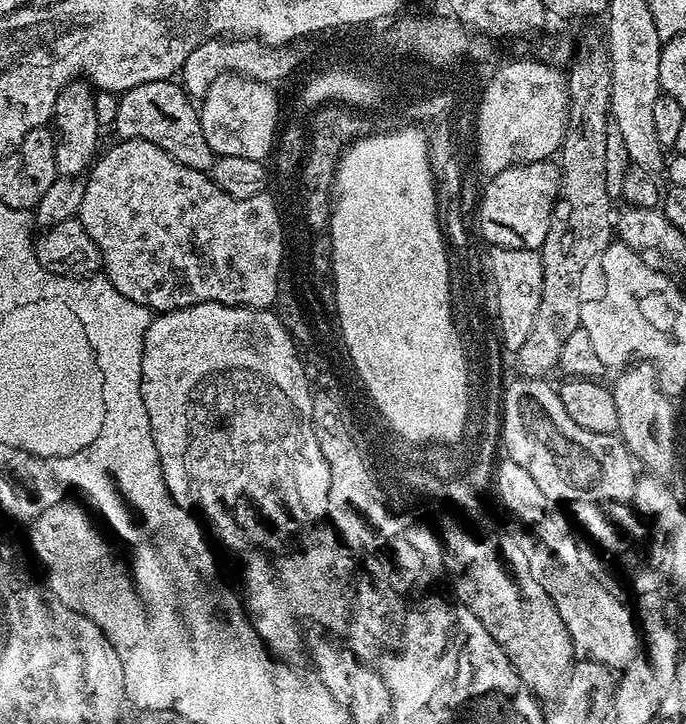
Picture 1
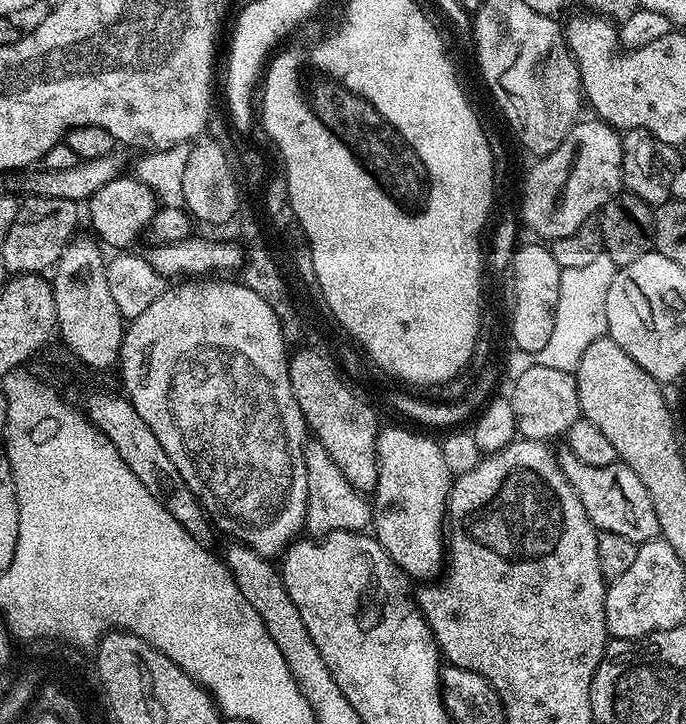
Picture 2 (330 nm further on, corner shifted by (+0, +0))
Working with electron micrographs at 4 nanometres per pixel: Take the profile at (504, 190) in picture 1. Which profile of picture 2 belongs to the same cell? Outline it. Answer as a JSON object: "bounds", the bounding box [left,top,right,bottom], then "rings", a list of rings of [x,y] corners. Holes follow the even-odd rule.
{"bounds":[518,118,622,242],"rings":[[[599,118],[591,119],[577,122],[558,150],[539,157],[524,180],[524,201],[518,207],[523,227],[533,228],[540,236],[549,236],[552,242],[575,235],[622,188],[621,133]]]}

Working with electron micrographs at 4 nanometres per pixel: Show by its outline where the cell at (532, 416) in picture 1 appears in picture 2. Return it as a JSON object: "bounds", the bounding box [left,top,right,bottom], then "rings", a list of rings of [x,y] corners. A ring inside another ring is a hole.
{"bounds":[558,450,661,546],"rings":[[[567,450],[561,451],[558,459],[570,486],[574,486],[574,494],[578,494],[582,506],[586,506],[586,514],[597,530],[622,534],[622,538],[637,546],[661,535],[658,510],[654,510],[654,502],[650,502],[650,494],[634,470],[622,462],[610,466],[586,466],[586,462]]]}

